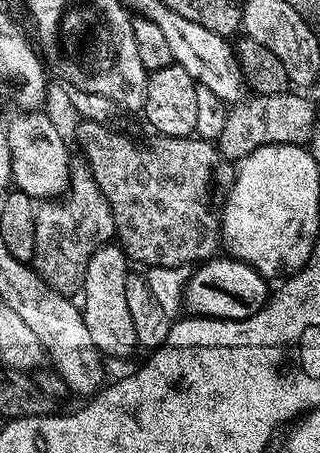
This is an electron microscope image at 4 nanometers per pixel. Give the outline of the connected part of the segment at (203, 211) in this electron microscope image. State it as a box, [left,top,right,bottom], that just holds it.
[78,119,236,268]

